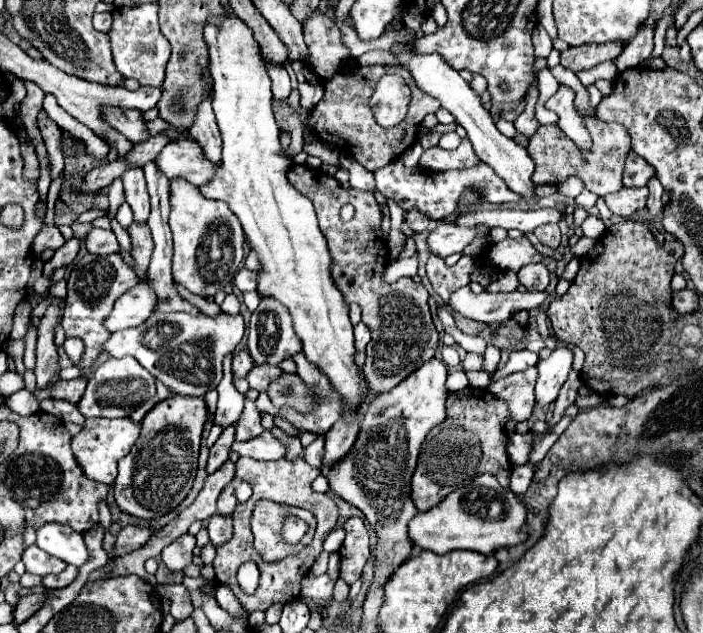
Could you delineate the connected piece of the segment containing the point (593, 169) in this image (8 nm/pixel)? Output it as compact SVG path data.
M585 117L585 125L593 139L591 151L579 151L557 125L543 125L531 137L529 155L535 161L533 179L539 179L539 185L559 185L567 177L579 177L585 183L585 189L601 197L617 193L623 187L623 165L631 151L631 137L627 129L617 123L603 123L597 117Z

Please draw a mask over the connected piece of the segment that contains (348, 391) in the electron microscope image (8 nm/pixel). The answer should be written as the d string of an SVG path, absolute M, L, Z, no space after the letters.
M233 15L209 19L205 25L205 43L209 47L209 69L213 75L211 103L223 137L223 161L215 177L199 187L199 193L225 201L237 215L263 265L257 293L261 297L273 295L289 309L307 359L325 371L331 385L345 399L341 415L353 419L353 413L359 411L361 419L369 399L369 387L353 363L355 347L349 307L331 279L331 255L319 231L313 203L287 181L291 161L283 157L279 143L279 127L271 111L271 79L259 57L259 45L251 29Z

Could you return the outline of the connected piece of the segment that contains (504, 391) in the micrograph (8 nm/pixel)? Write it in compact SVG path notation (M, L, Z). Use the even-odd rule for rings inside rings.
M529 367L519 373L511 373L493 385L493 395L503 399L509 405L511 419L515 421L529 421L533 415L535 393L533 385L537 379L537 369Z

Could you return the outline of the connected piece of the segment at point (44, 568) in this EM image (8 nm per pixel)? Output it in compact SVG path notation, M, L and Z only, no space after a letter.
M31 545L25 549L23 553L23 563L25 563L25 569L29 573L35 573L35 575L49 575L49 573L61 573L67 565L57 559L57 557L51 557L49 553L41 551L37 545Z

